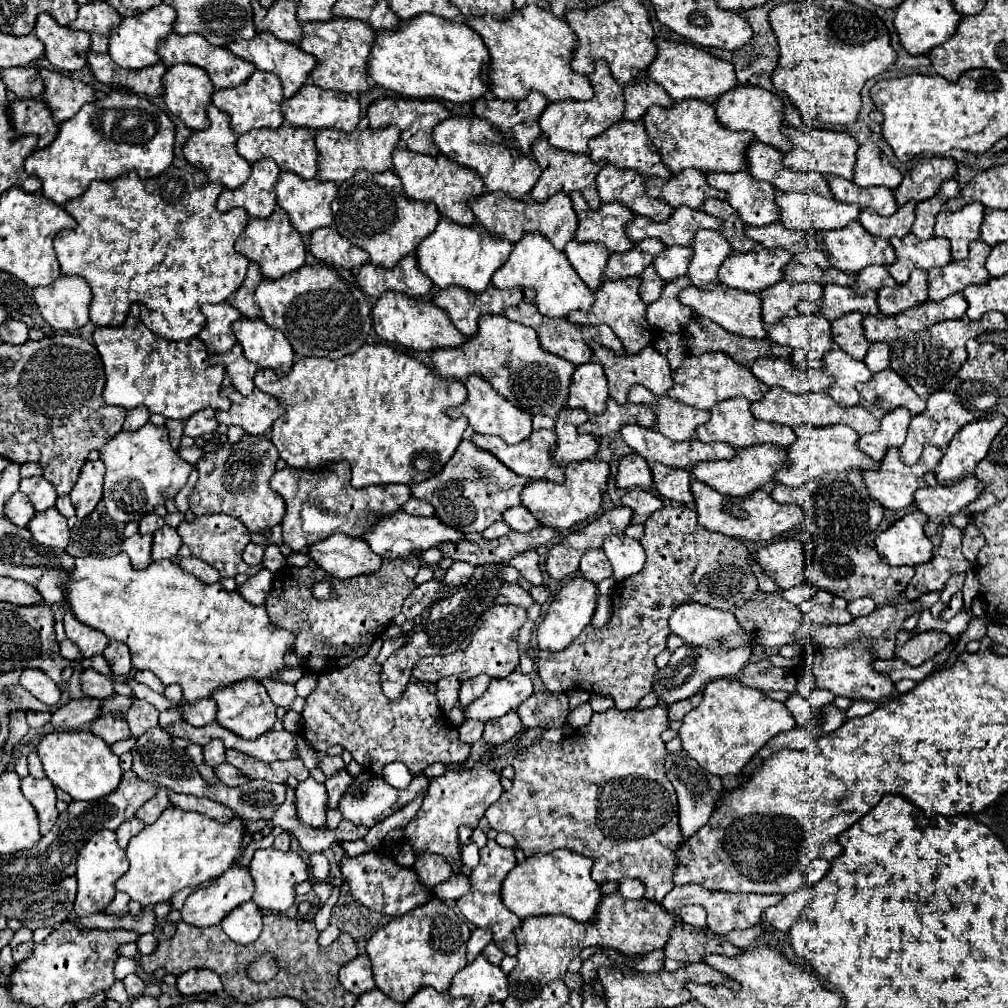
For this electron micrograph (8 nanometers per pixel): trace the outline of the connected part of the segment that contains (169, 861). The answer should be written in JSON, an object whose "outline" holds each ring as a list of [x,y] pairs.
{"outline":[[[168,807],[156,823],[146,825],[126,847],[130,869],[116,881],[116,889],[130,895],[140,905],[156,905],[170,899],[184,887],[200,887],[202,883],[226,873],[242,851],[244,821],[234,817],[228,823],[212,821],[200,813],[188,813]]]}

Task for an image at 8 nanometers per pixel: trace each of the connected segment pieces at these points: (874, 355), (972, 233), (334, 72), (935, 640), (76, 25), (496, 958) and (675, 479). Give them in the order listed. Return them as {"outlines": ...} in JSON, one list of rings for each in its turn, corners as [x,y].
{"outlines":[[[[870,343],[864,363],[872,373],[880,373],[882,369],[888,369],[888,359],[890,359],[890,345],[888,343]]],[[[966,205],[960,211],[942,211],[936,217],[934,233],[950,239],[952,259],[966,259],[968,245],[974,239],[980,239],[980,225],[984,219],[982,205]]],[[[334,17],[326,23],[304,23],[304,39],[300,41],[300,49],[306,53],[312,53],[318,59],[316,69],[310,73],[310,83],[314,83],[320,89],[332,89],[342,91],[350,95],[360,95],[372,89],[368,81],[368,55],[374,45],[376,31],[358,19],[342,19]]],[[[924,631],[910,637],[910,641],[896,649],[896,659],[906,661],[912,667],[918,667],[930,659],[934,659],[938,653],[946,649],[946,645],[952,641],[948,633],[942,631]]],[[[94,1],[80,5],[76,21],[72,21],[68,27],[76,31],[88,31],[88,33],[100,33],[100,35],[110,35],[110,29],[114,25],[120,25],[122,17],[104,1]]],[[[488,943],[486,949],[482,951],[482,955],[484,955],[490,963],[494,963],[494,965],[500,965],[500,961],[504,959],[504,953],[502,953],[494,943]]],[[[654,465],[652,467],[652,477],[654,477],[654,487],[658,493],[670,501],[678,501],[682,505],[692,507],[694,497],[690,491],[690,473],[684,469],[672,469],[666,465]]]]}

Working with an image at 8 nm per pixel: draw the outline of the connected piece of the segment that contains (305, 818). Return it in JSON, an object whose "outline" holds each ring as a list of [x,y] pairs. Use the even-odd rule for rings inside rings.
{"outline":[[[312,777],[298,783],[296,787],[296,813],[298,821],[312,827],[326,827],[326,789],[322,783],[316,783]]]}

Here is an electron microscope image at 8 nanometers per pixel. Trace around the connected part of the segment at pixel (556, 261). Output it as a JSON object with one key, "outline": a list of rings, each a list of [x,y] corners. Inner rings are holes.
{"outline":[[[528,233],[518,241],[508,257],[508,261],[496,271],[492,283],[498,289],[516,289],[516,287],[532,287],[536,291],[536,307],[542,315],[568,317],[572,311],[588,311],[594,305],[594,293],[584,285],[578,273],[572,269],[566,255],[552,247],[548,239],[540,233]]]}

